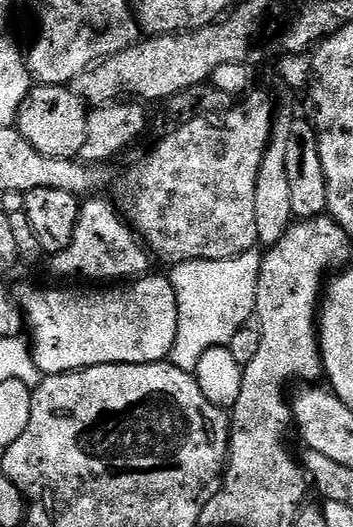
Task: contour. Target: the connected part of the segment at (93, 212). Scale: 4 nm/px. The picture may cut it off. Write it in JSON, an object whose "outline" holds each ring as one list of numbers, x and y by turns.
{"outline":[[93,196,81,206,75,236,68,248,53,259,53,270,57,274,70,274,73,278,87,280,131,280,142,277,150,271,151,256,140,242,133,228,129,226,120,211,109,202]]}

